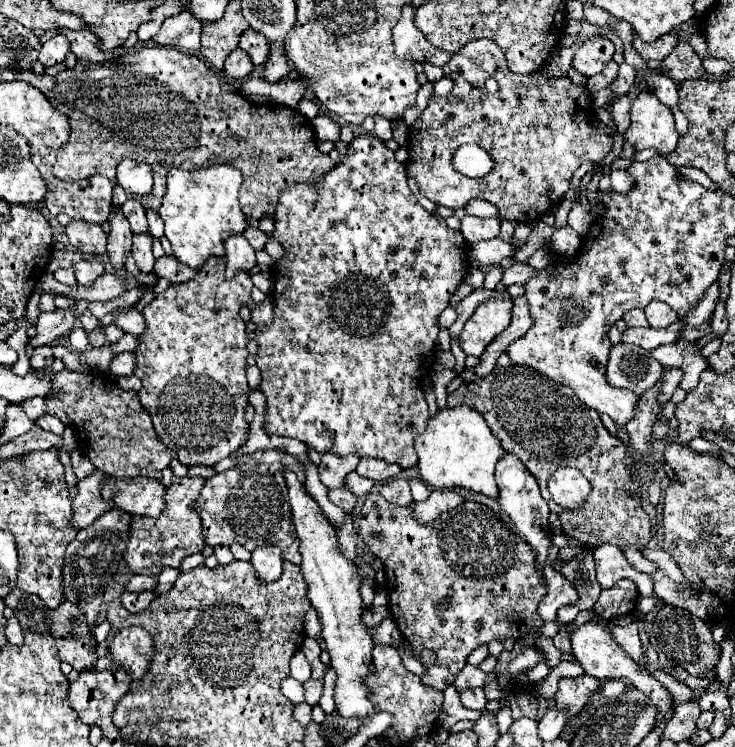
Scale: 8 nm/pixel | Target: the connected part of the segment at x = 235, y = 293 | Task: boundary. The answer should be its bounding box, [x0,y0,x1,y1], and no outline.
[136,256,254,466]

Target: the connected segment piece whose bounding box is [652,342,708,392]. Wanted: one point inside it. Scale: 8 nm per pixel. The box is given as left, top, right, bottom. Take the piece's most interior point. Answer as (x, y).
(685, 355)

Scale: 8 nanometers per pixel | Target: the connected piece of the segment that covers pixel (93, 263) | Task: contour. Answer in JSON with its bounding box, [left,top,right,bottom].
[74,260,104,286]

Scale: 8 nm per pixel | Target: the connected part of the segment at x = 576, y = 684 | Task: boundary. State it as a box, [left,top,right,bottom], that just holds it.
[554,674,600,718]

